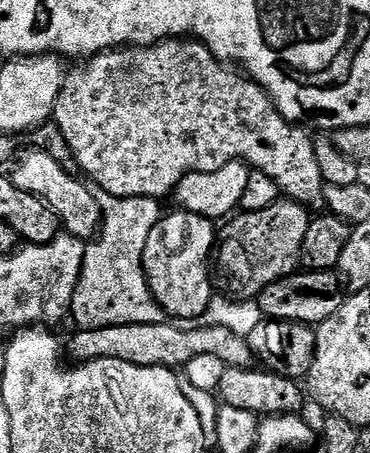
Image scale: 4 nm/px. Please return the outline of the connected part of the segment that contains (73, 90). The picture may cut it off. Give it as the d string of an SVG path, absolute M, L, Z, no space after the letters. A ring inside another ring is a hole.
M169 39L159 41L153 45L130 45L119 49L107 49L104 53L98 53L94 57L87 58L81 69L76 69L67 74L64 79L64 86L58 95L58 103L54 114L54 125L60 128L72 157L105 189L112 199L122 197L155 197L164 199L164 196L171 194L179 185L184 176L192 172L216 172L231 161L243 159L253 170L265 173L270 179L276 181L281 194L285 198L299 201L305 207L313 207L324 201L326 182L324 173L318 165L318 158L315 155L313 138L308 137L309 130L299 124L288 121L276 110L276 103L264 92L261 85L257 85L251 77L242 75L239 68L225 63L212 54L202 42L195 39Z

